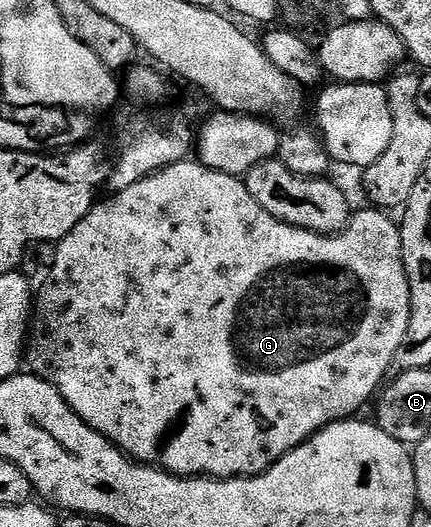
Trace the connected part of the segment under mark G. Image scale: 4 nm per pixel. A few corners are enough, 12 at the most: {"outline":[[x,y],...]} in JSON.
{"outline":[[198,159],[54,246],[26,364],[133,461],[255,477],[380,392],[399,226]]}

